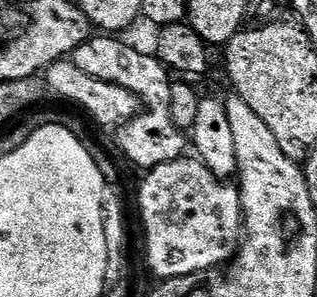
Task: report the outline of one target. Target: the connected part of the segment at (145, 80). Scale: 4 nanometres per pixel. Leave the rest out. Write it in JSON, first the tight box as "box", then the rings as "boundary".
{"box":[69,33,189,169],"boundary":[[[95,33],[86,39],[69,56],[77,69],[89,74],[90,77],[99,78],[101,81],[111,82],[113,85],[124,87],[139,98],[145,110],[118,128],[119,147],[123,155],[135,167],[150,169],[157,165],[165,165],[169,161],[184,158],[189,143],[181,132],[173,125],[169,117],[169,93],[172,80],[169,72],[154,54],[146,55],[127,43],[122,43],[122,38],[112,37],[107,33]]]}

